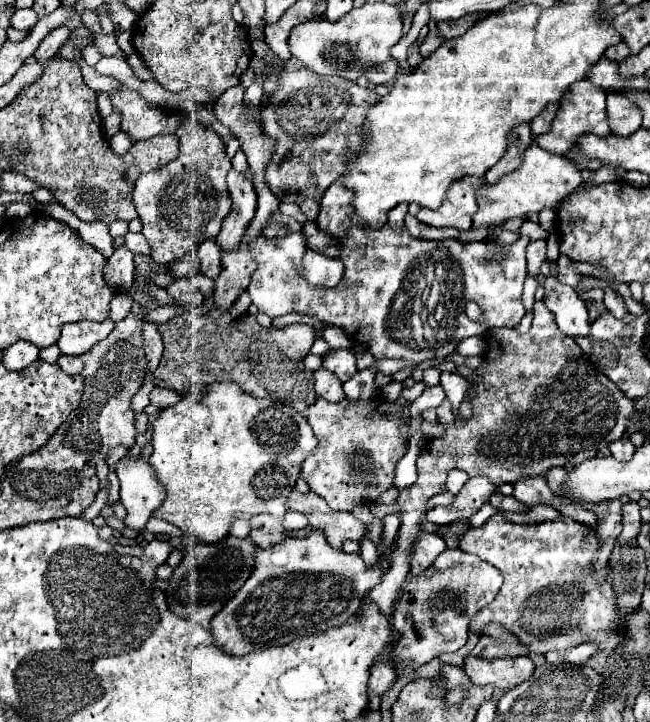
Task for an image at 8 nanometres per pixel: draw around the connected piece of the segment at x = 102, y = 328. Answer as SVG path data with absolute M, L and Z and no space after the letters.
M75 322L65 324L61 330L61 338L57 342L61 354L79 356L91 350L97 342L109 336L113 330L113 322Z

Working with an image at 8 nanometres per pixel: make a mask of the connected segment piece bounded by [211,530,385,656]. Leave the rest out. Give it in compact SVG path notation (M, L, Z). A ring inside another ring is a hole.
M311 530L307 538L285 538L269 550L259 548L249 582L211 620L215 644L225 654L245 656L255 648L285 646L299 636L337 628L359 610L361 598L379 582L383 568L381 562L367 566L359 554L331 548L319 530Z

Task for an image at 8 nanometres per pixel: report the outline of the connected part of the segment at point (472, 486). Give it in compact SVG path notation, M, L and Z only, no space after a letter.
M469 478L455 500L449 506L435 506L433 510L429 510L427 520L445 526L461 518L471 518L495 490L497 486L493 486L489 478Z

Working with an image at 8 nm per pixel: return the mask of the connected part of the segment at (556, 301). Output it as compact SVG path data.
M555 276L545 278L545 306L555 316L555 322L563 334L587 336L589 334L589 310L577 296L575 288L561 284Z

